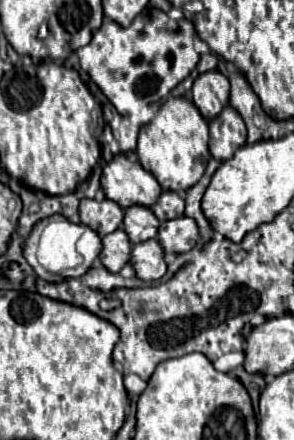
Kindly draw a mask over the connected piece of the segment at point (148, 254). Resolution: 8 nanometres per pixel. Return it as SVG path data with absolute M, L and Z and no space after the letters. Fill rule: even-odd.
M146 240L132 248L132 268L136 270L136 276L152 282L166 274L166 262L164 262L164 250L158 244L158 240Z

